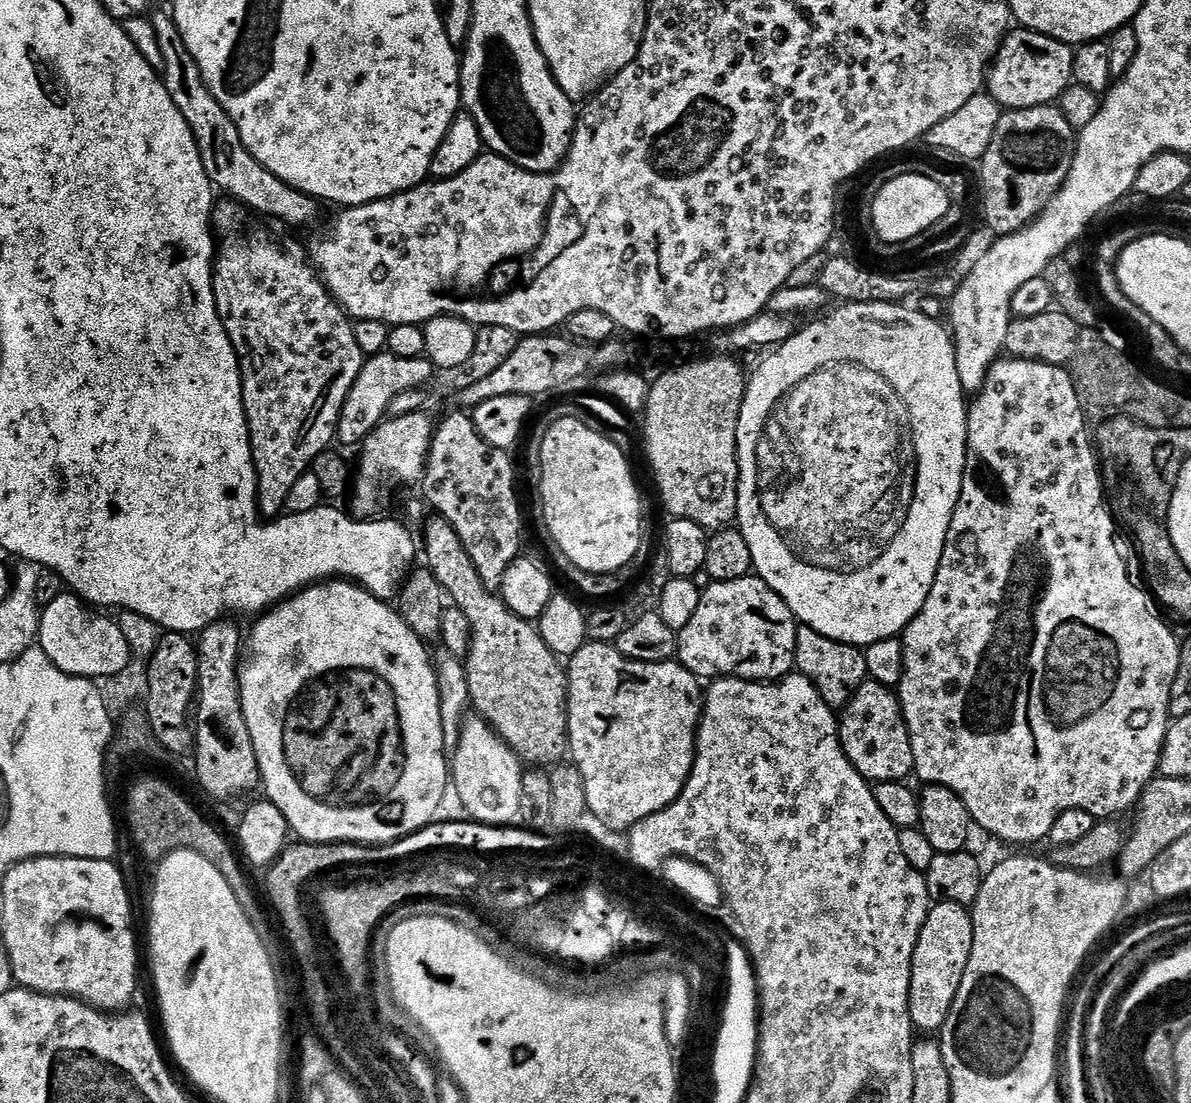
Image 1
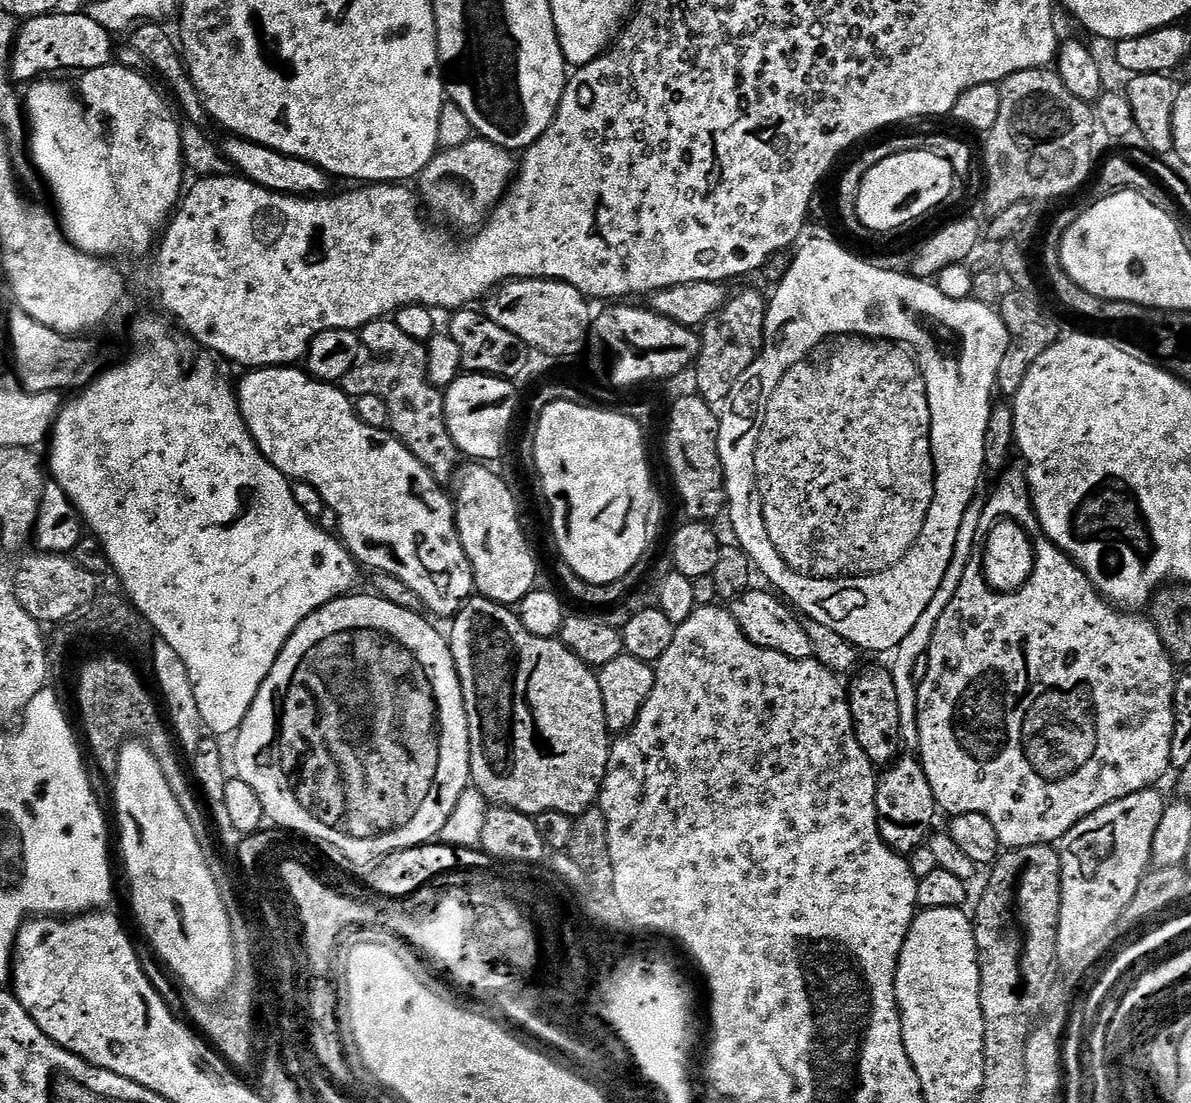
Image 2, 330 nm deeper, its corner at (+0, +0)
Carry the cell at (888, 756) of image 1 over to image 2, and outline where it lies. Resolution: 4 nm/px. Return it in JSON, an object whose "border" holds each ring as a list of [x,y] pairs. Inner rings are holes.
{"border":[[[915,755],[903,756],[887,765],[876,781],[876,815],[880,817],[880,834],[885,844],[897,849],[906,847],[911,840],[924,840],[933,831],[932,823],[938,813],[926,770]]]}

